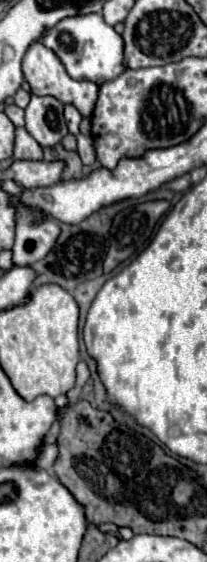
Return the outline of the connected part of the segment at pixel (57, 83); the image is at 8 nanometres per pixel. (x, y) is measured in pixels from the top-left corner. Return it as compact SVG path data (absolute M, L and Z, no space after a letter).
M34 41L26 55L24 55L24 61L22 61L22 71L24 71L24 79L28 81L30 89L34 95L50 95L50 97L56 97L60 103L64 105L74 105L82 117L90 117L92 111L94 111L94 105L98 101L98 85L94 81L88 81L88 79L72 79L62 61L56 57L56 53L52 53L52 49L48 49L42 41Z

